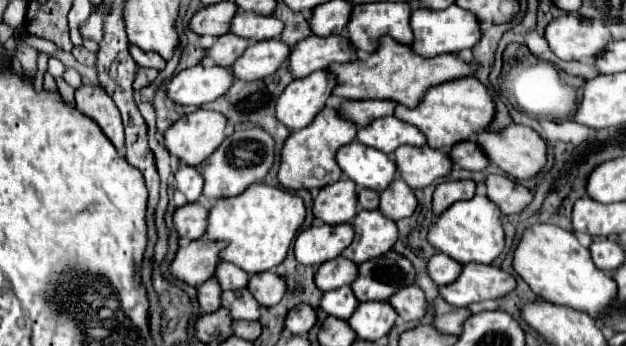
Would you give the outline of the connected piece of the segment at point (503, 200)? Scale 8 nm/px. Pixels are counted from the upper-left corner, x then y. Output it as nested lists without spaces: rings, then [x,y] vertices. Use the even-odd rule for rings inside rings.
[[[490,175],[486,179],[486,195],[500,207],[504,215],[520,213],[532,203],[530,189],[502,175]]]

